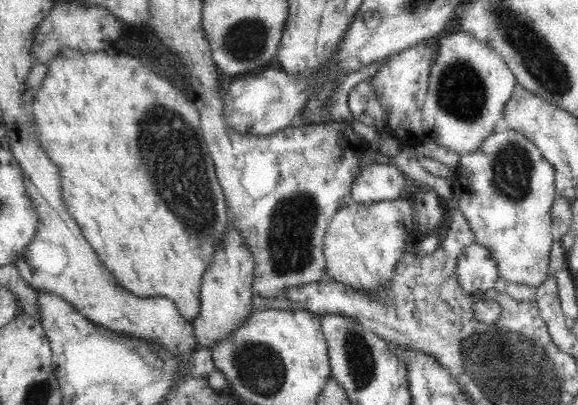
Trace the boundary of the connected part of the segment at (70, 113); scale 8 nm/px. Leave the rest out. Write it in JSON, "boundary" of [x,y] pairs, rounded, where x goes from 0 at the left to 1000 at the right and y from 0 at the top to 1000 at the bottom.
{"boundary":[[[107,116],[104,131],[90,151],[83,151],[83,180],[69,205],[62,235],[55,244],[52,272],[59,286],[57,319],[64,328],[73,365],[85,393],[104,417],[107,435],[107,489],[118,509],[118,523],[128,533],[135,558],[142,563],[142,578],[159,602],[159,612],[171,632],[176,652],[196,674],[201,694],[225,723],[239,733],[285,733],[296,738],[325,795],[343,783],[348,758],[346,709],[349,709],[349,679],[370,642],[374,620],[384,615],[384,595],[391,580],[391,560],[400,541],[394,506],[391,504],[388,472],[381,459],[363,378],[351,348],[348,326],[348,294],[344,269],[329,240],[315,227],[289,193],[270,178],[247,146],[199,126],[135,126],[119,116]]]}

